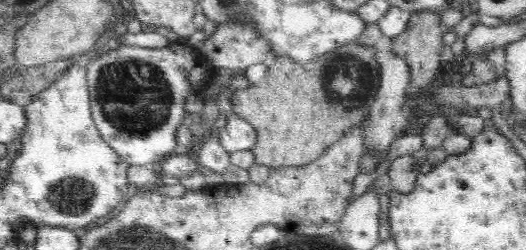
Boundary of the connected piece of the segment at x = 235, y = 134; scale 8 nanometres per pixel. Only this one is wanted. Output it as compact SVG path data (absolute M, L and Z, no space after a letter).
M235 114L228 116L227 121L226 125L220 129L219 137L216 137L224 149L232 153L250 150L256 145L258 132L250 122Z

